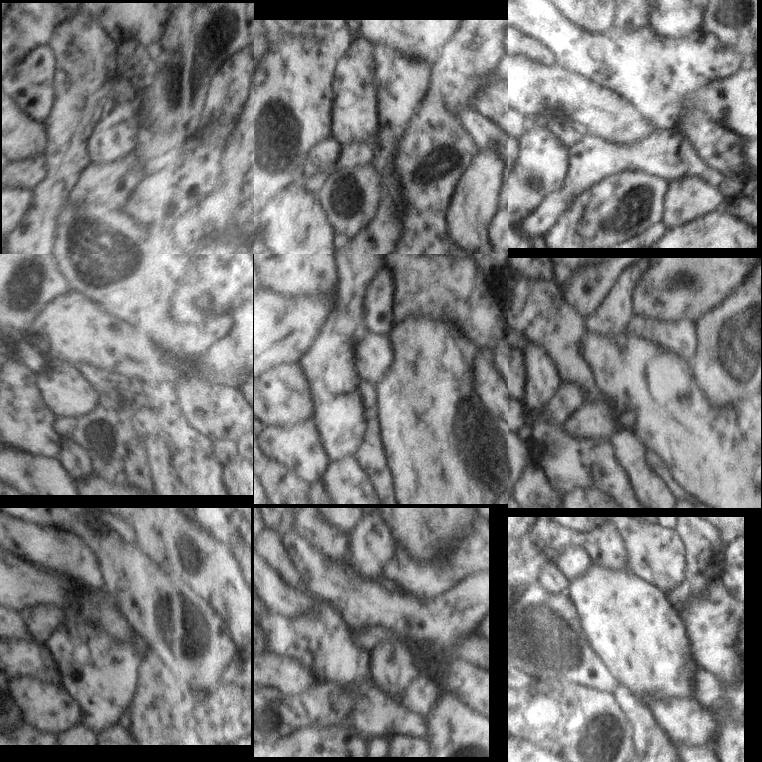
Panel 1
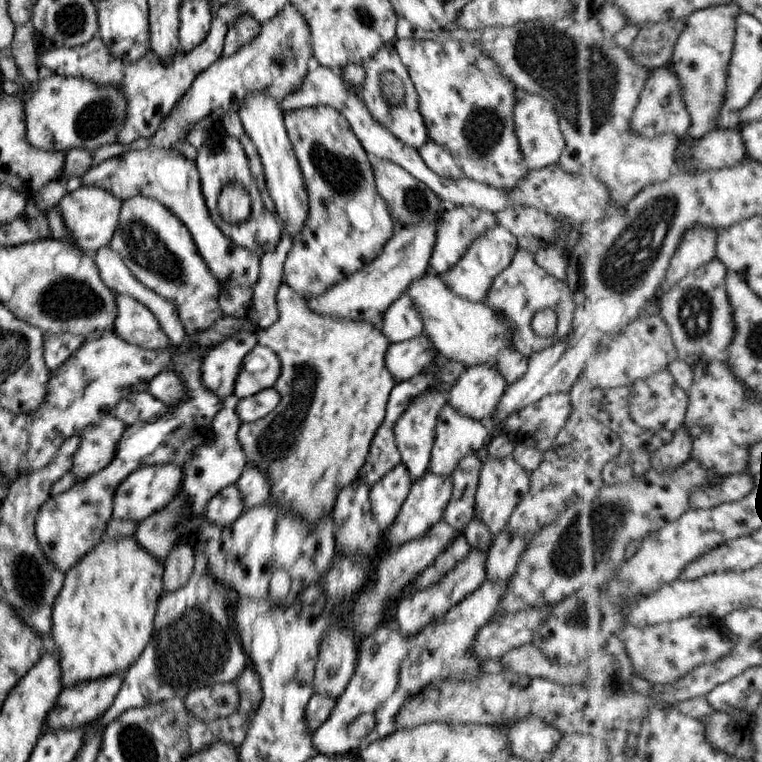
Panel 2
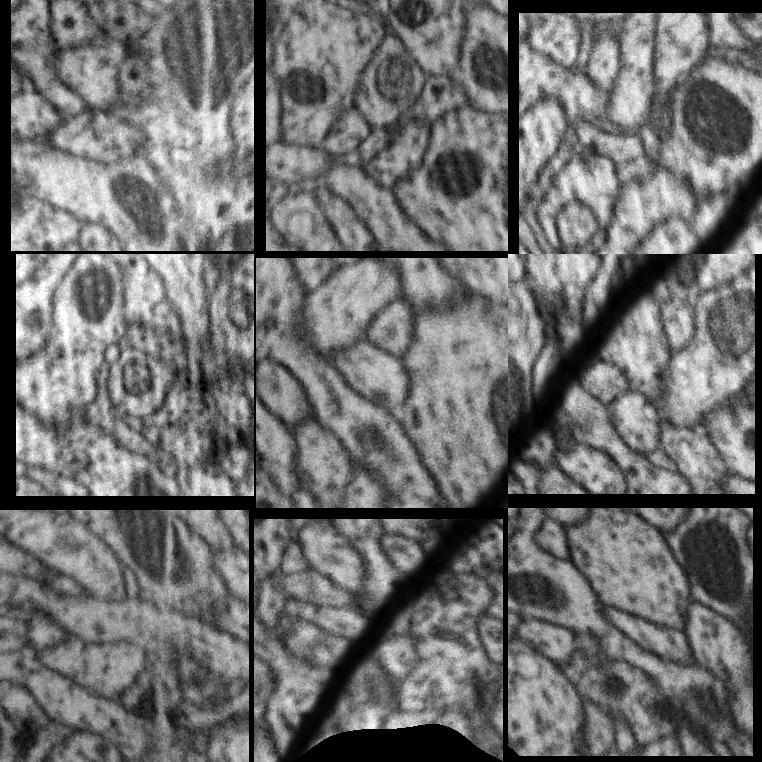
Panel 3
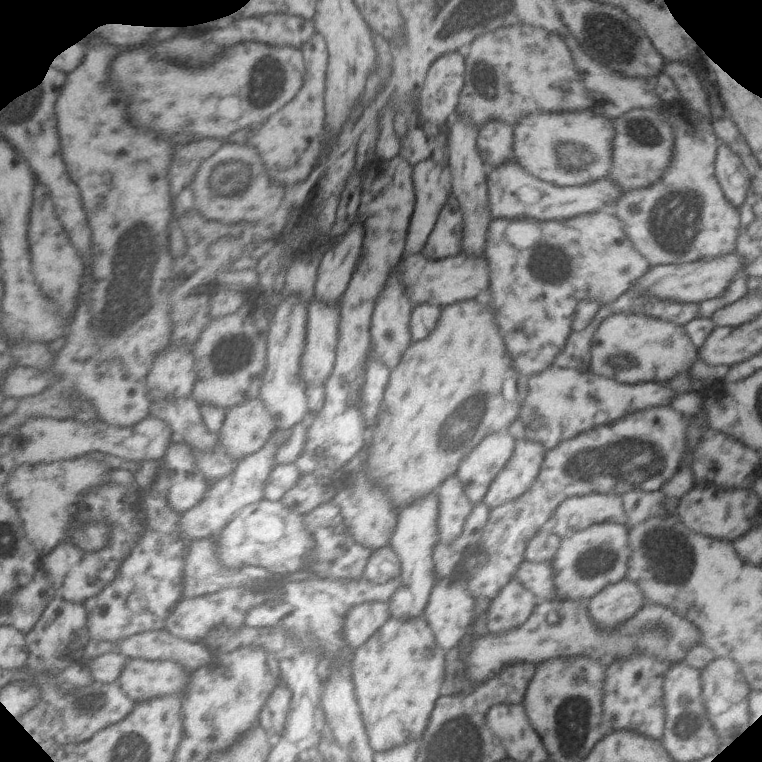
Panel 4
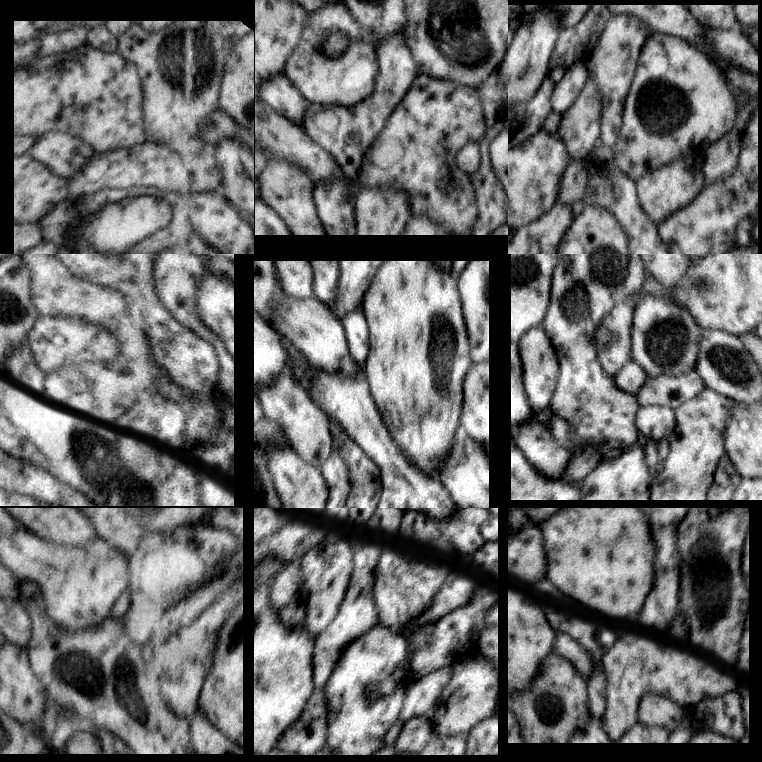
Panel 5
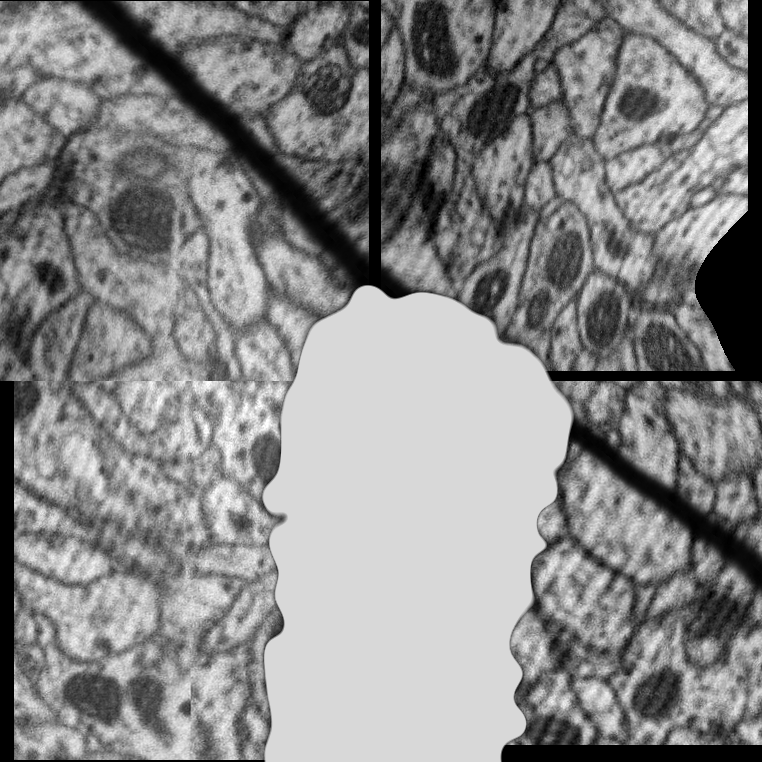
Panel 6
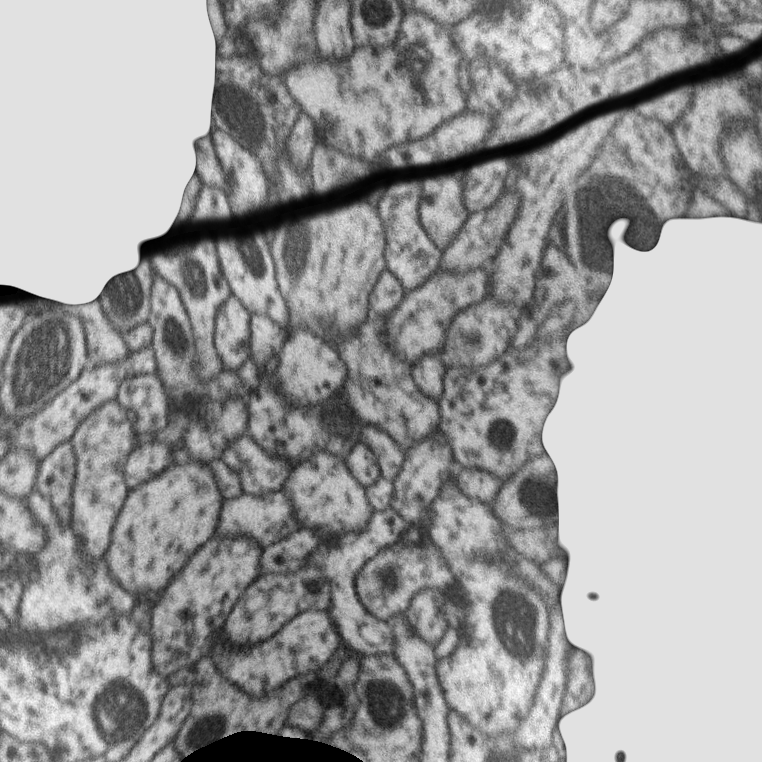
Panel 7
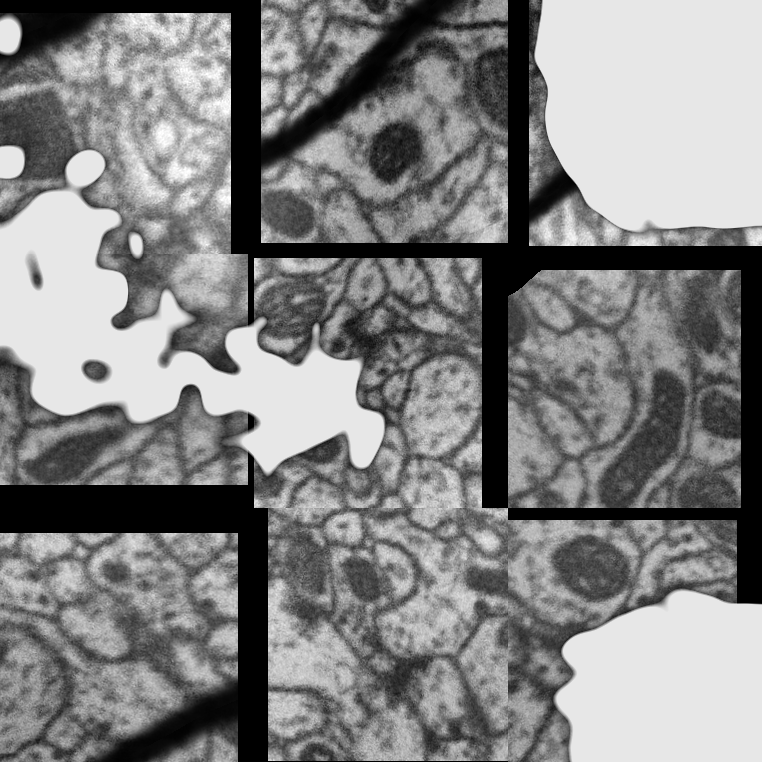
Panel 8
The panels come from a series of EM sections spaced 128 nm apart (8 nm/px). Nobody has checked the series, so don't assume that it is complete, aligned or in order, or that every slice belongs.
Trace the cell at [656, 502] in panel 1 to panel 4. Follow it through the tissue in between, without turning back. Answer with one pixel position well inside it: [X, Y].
[513, 604]

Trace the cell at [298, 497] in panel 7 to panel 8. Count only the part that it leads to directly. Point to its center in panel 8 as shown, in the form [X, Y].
[272, 42]

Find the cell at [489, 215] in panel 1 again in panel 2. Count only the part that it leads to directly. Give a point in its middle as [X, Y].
[261, 117]

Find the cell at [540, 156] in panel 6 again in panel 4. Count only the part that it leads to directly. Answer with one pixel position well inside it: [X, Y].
[724, 346]

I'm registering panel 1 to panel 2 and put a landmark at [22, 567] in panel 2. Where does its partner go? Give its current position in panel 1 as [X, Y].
[704, 581]

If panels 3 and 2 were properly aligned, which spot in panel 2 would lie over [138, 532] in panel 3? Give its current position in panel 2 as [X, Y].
[618, 517]

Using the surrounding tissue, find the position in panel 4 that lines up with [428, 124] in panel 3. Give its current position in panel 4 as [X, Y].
[570, 212]

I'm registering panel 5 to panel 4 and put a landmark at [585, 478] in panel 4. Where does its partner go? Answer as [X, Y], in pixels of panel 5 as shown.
[591, 306]

